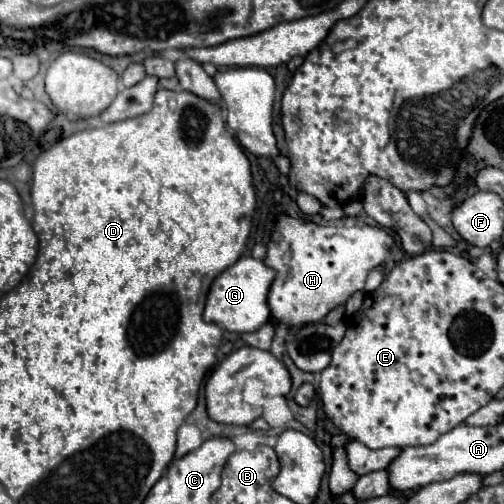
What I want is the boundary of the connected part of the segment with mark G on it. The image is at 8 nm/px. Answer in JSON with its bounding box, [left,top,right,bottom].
[204,256,276,334]

